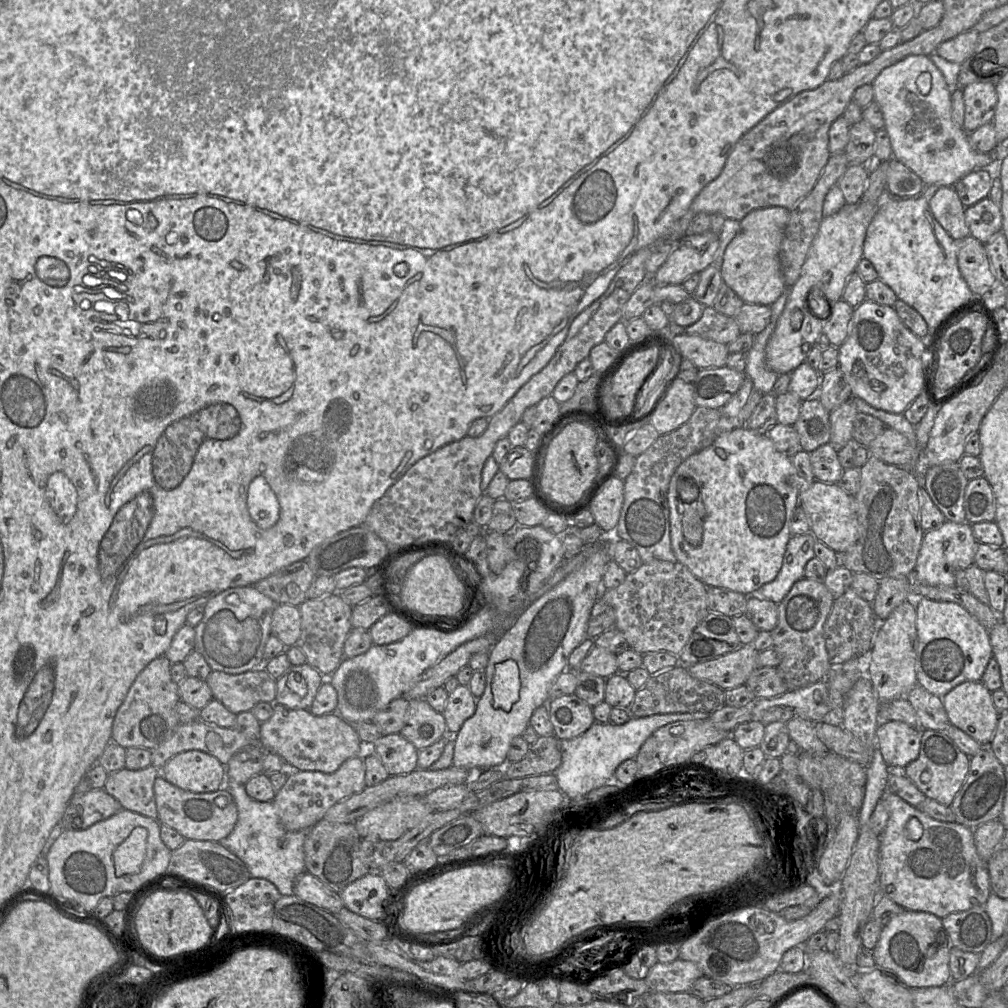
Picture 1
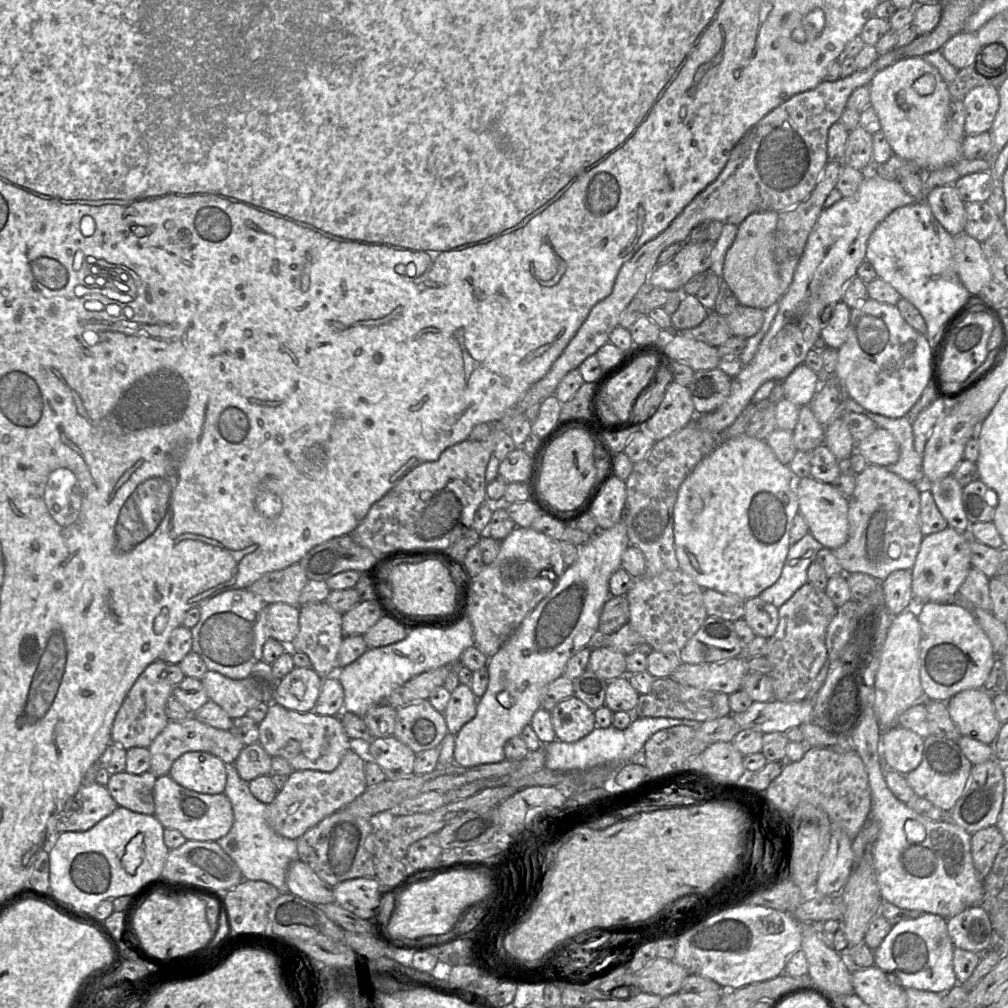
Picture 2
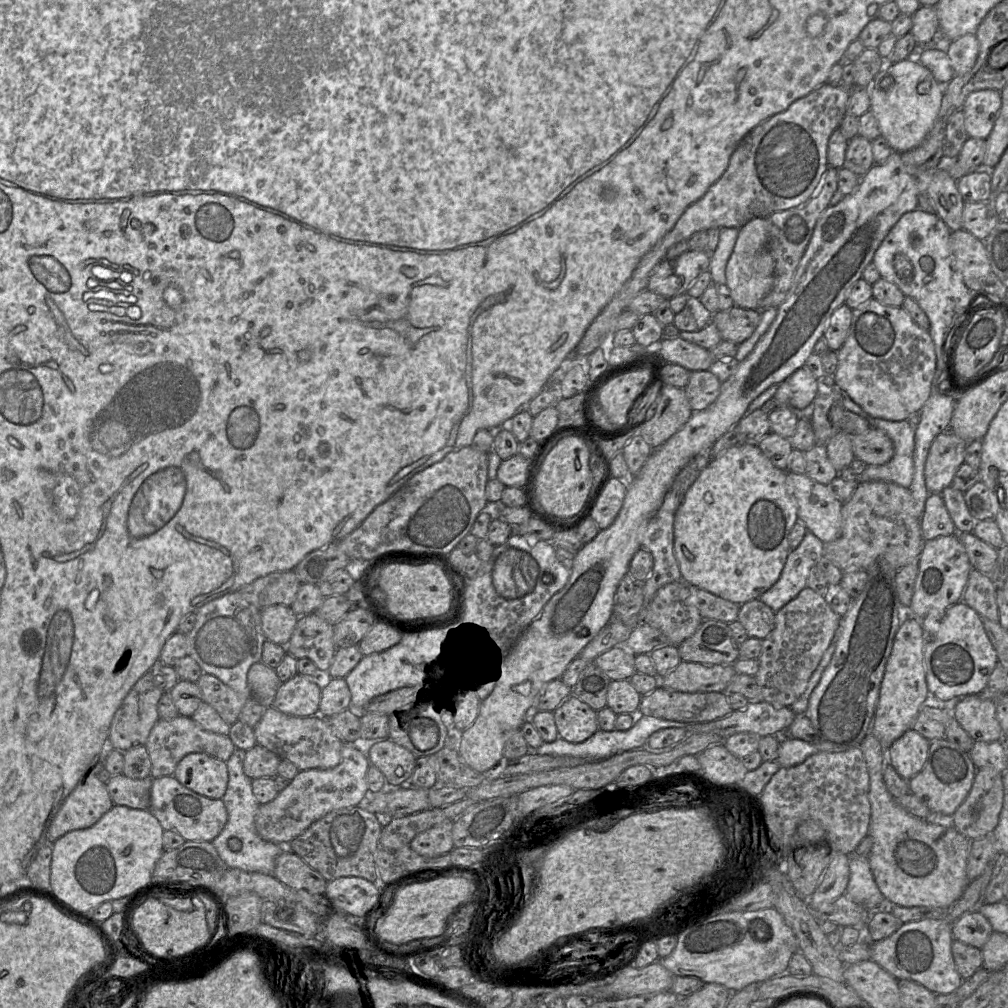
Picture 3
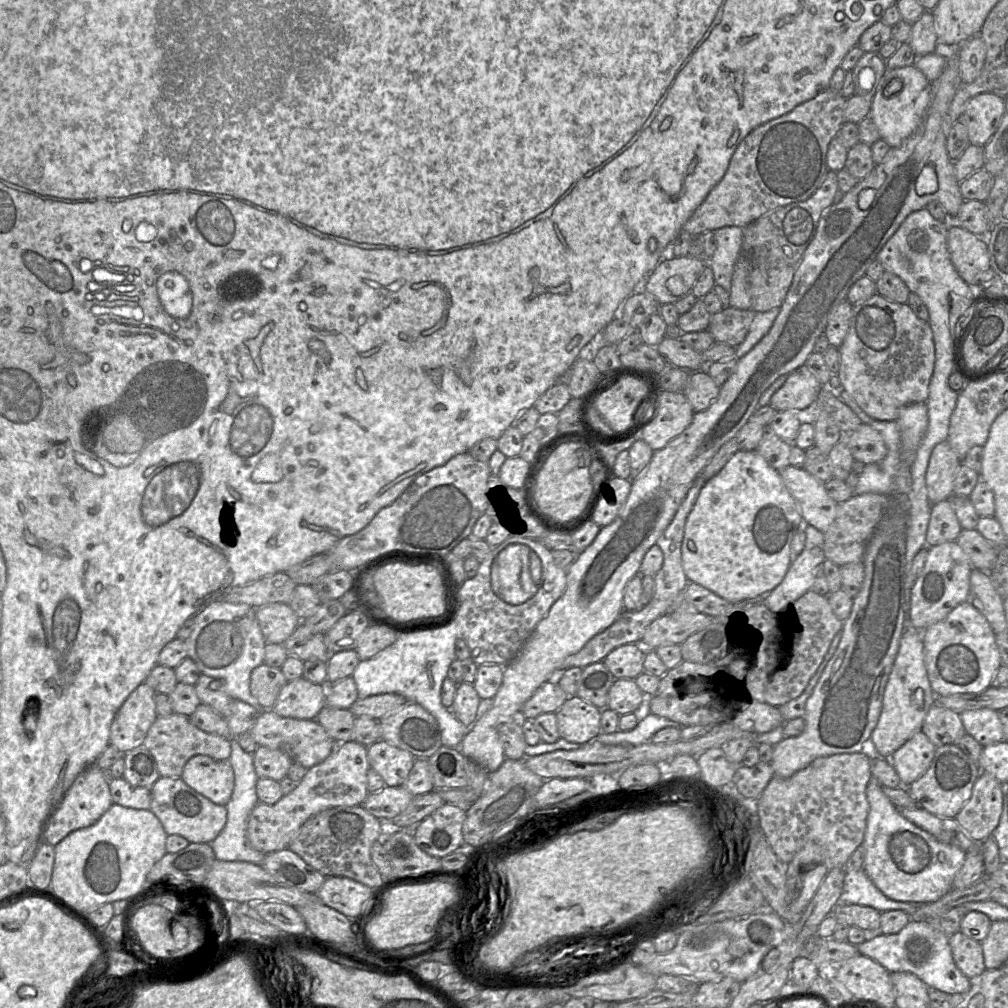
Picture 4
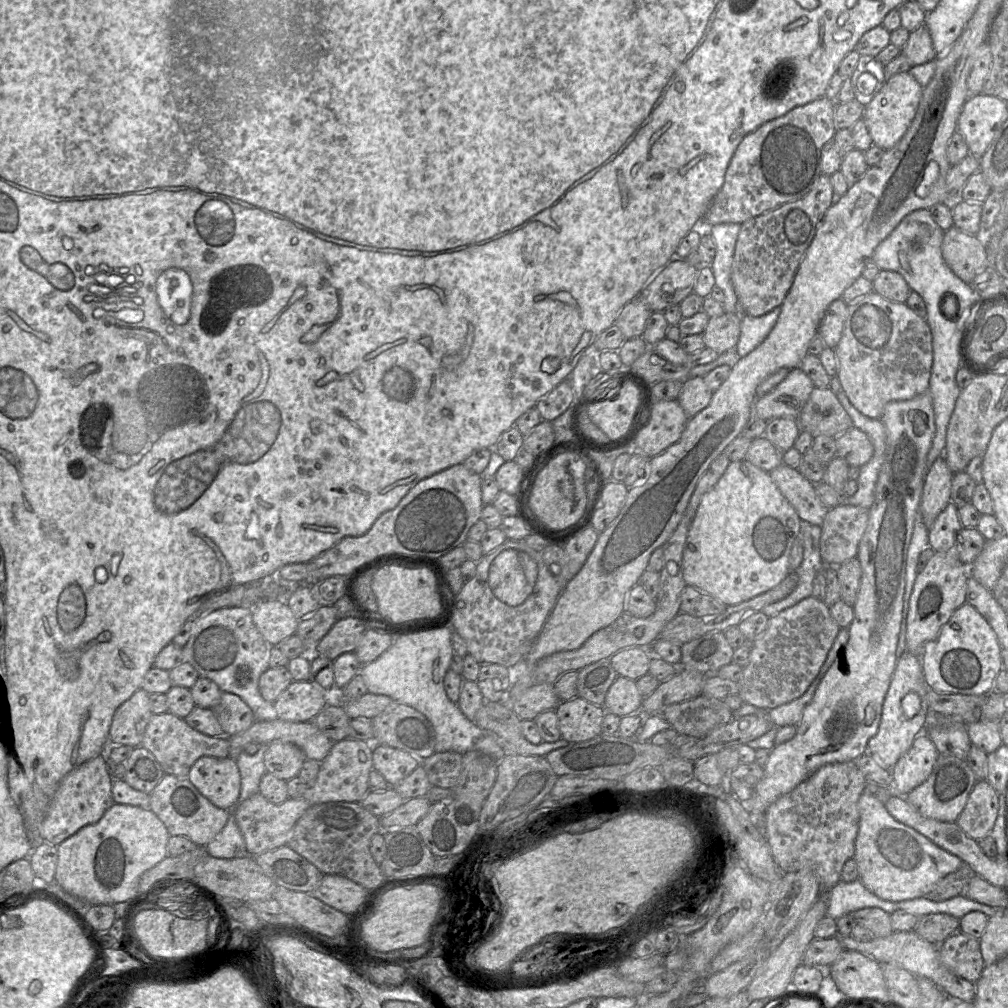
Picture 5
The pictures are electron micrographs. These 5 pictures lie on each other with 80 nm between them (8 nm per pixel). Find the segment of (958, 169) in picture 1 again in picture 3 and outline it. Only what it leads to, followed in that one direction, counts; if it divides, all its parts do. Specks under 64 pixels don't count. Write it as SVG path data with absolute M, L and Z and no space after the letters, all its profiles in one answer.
M916 57L899 62L887 62L867 88L870 110L883 136L894 152L905 153L919 147L931 132L938 117L945 85L937 82L931 71Z

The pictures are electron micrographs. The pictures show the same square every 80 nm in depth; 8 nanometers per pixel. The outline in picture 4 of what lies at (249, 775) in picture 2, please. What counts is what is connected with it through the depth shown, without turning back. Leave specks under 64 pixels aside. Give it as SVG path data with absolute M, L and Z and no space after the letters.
M258 746L253 754L255 771L259 778L280 782L288 776L292 759L280 750Z

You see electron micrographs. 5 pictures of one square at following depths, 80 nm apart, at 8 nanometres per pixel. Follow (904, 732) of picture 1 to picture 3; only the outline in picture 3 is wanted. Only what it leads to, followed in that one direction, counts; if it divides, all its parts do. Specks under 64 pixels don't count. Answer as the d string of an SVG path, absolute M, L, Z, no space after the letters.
M913 729L907 730L887 748L887 764L909 781L923 768L930 741Z

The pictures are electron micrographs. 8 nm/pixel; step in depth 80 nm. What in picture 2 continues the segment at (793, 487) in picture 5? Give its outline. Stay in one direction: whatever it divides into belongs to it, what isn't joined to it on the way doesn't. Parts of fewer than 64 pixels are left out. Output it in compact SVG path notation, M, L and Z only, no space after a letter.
M813 477L797 478L799 512L807 522L809 532L823 547L835 550L848 539L849 499L840 494L832 484L822 483Z

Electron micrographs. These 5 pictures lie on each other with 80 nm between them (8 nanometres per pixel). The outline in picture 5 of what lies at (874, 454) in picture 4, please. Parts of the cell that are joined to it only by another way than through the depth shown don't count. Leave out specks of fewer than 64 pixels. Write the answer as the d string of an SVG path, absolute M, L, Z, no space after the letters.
M851 427L836 437L837 456L850 466L861 467L868 463L874 454L874 447L866 433Z

